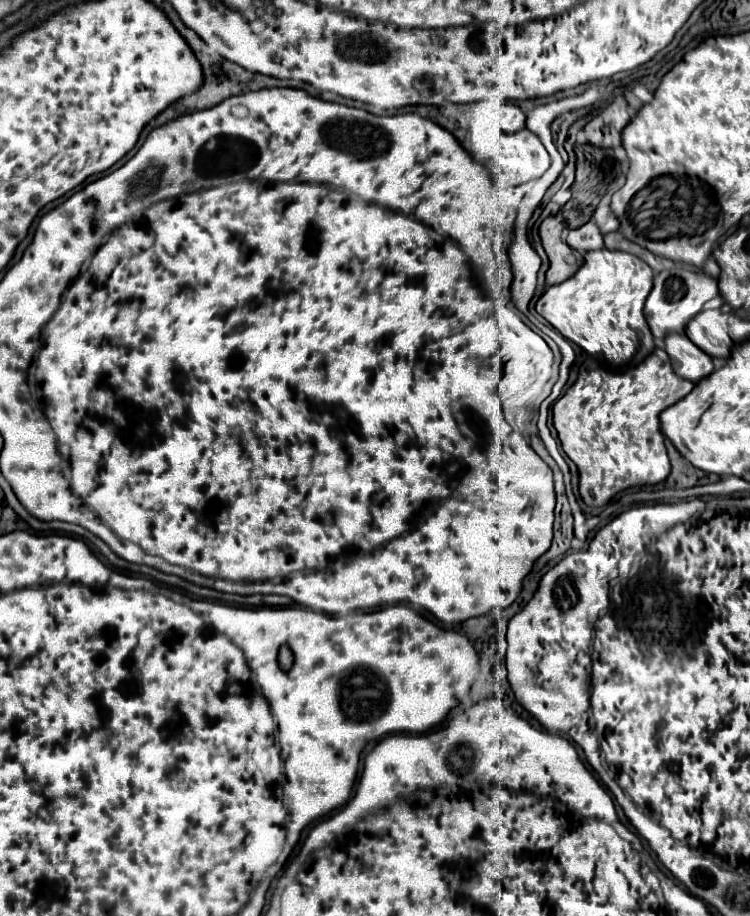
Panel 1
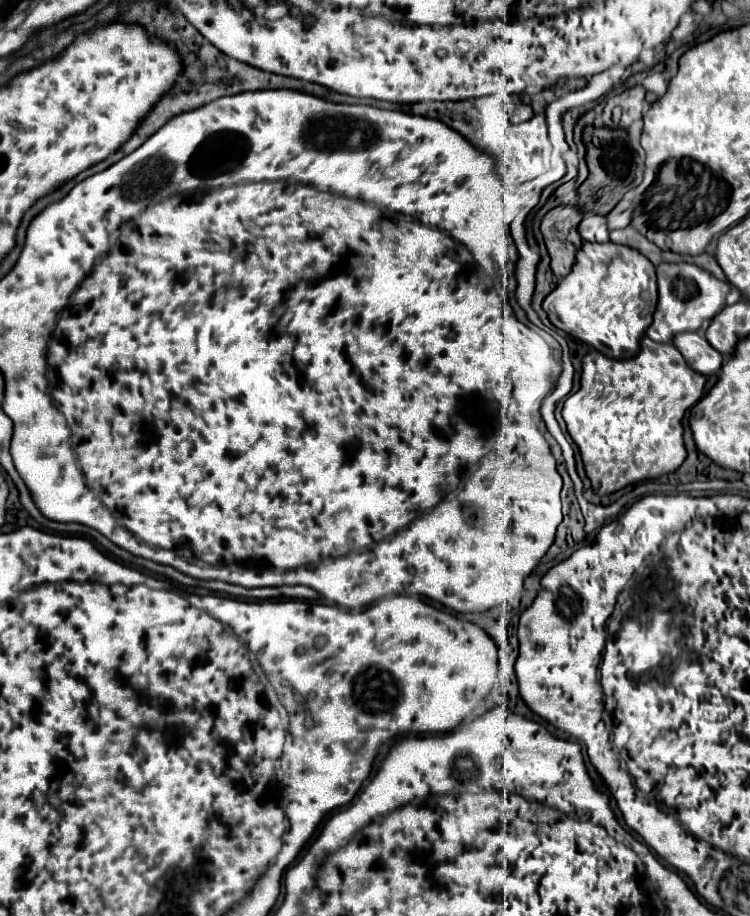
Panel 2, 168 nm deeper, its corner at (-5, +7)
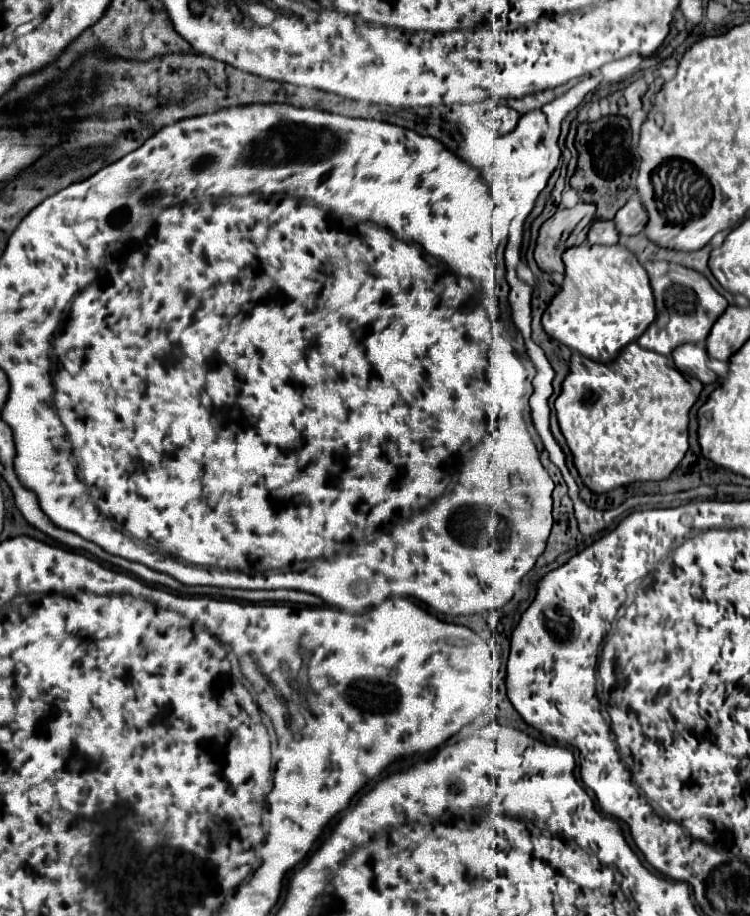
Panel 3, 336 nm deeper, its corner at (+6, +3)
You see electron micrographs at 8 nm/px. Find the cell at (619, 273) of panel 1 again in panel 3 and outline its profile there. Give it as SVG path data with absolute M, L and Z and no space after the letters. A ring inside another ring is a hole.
M581 243L563 253L563 263L565 263L565 281L541 317L543 329L551 339L567 345L569 349L579 351L589 359L595 359L597 363L611 363L617 357L617 353L625 345L637 341L641 333L655 319L655 301L649 287L649 277L643 265L637 261L637 257L621 245L605 247L605 245Z

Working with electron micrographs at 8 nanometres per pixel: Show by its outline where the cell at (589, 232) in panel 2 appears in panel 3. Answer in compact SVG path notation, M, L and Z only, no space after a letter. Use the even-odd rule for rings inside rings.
M593 221L587 241L589 243L599 243L599 245L615 245L619 239L619 233L611 221Z

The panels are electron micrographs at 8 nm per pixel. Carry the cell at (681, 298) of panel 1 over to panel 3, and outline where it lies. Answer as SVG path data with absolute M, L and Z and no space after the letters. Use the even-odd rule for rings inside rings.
M647 261L643 267L649 275L651 289L655 295L657 319L647 327L647 331L637 339L637 343L643 349L663 353L665 357L669 357L677 345L705 343L705 337L707 337L711 325L717 321L717 317L729 305L727 299L721 297L711 287L711 283L695 269L687 269L683 265L669 263L669 261Z

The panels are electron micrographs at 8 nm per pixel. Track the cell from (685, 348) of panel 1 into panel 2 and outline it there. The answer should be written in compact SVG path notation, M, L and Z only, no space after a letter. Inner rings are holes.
M680 333L672 343L682 353L686 363L702 375L714 375L724 363L722 355L700 333Z

